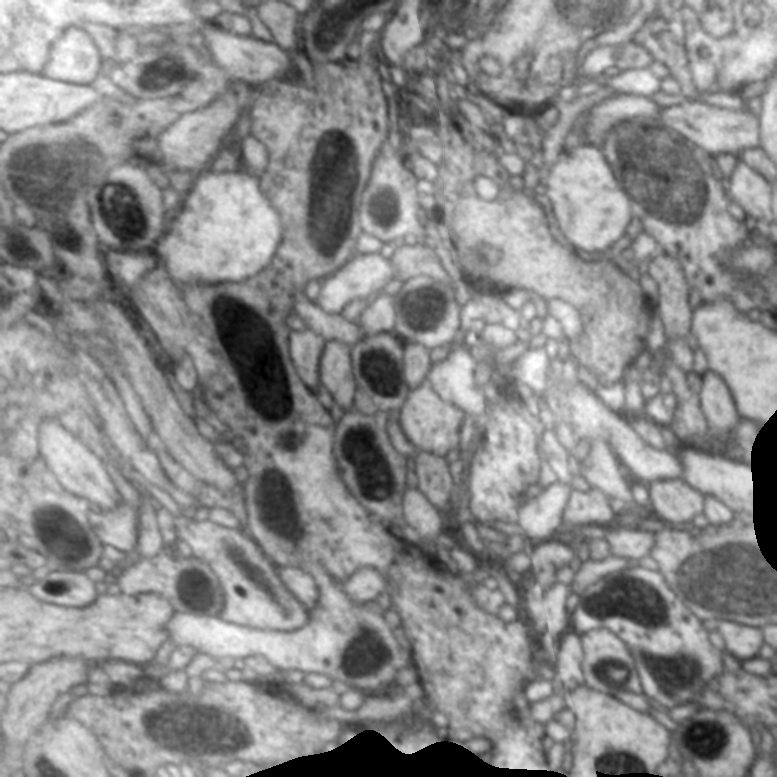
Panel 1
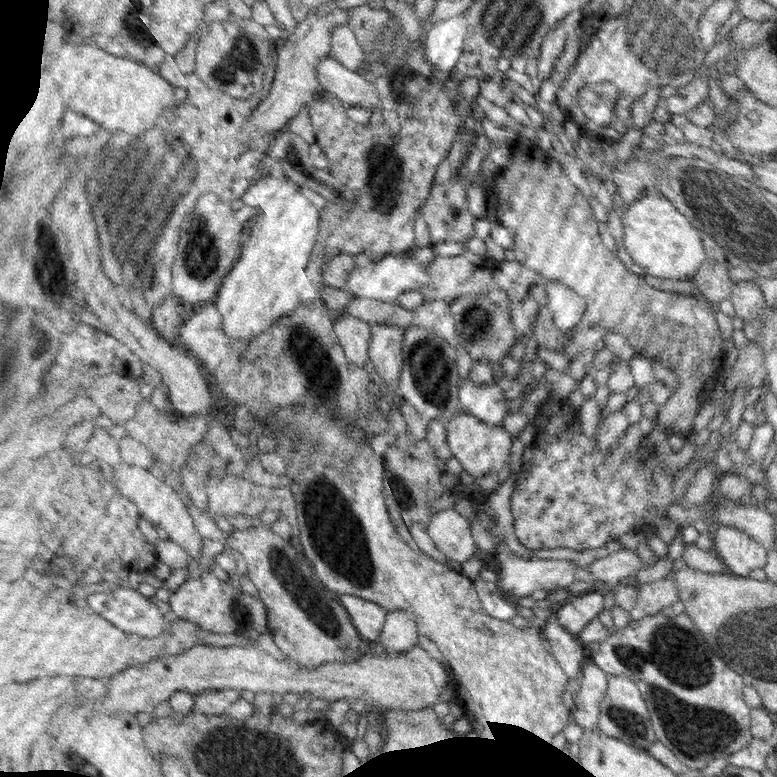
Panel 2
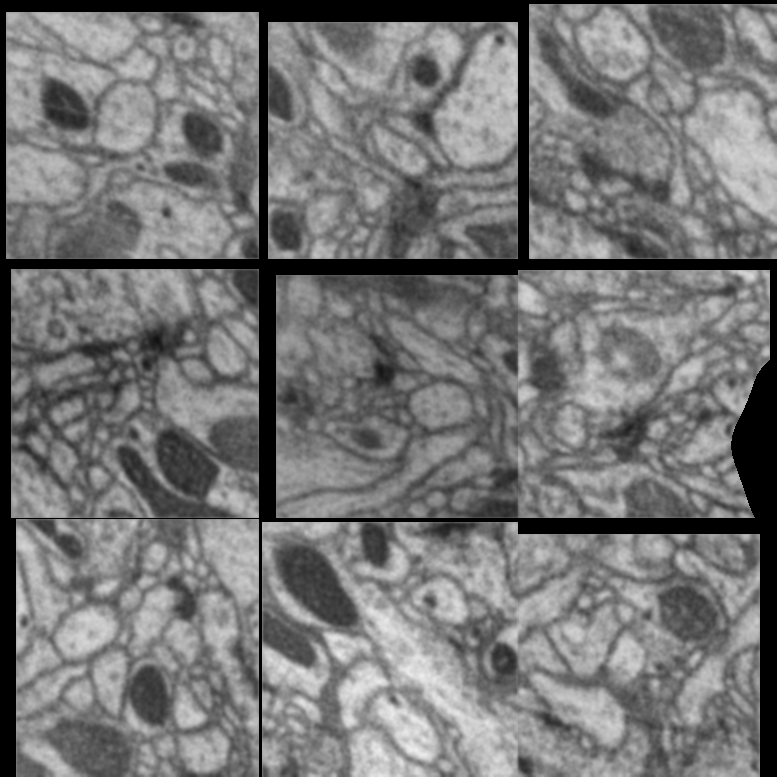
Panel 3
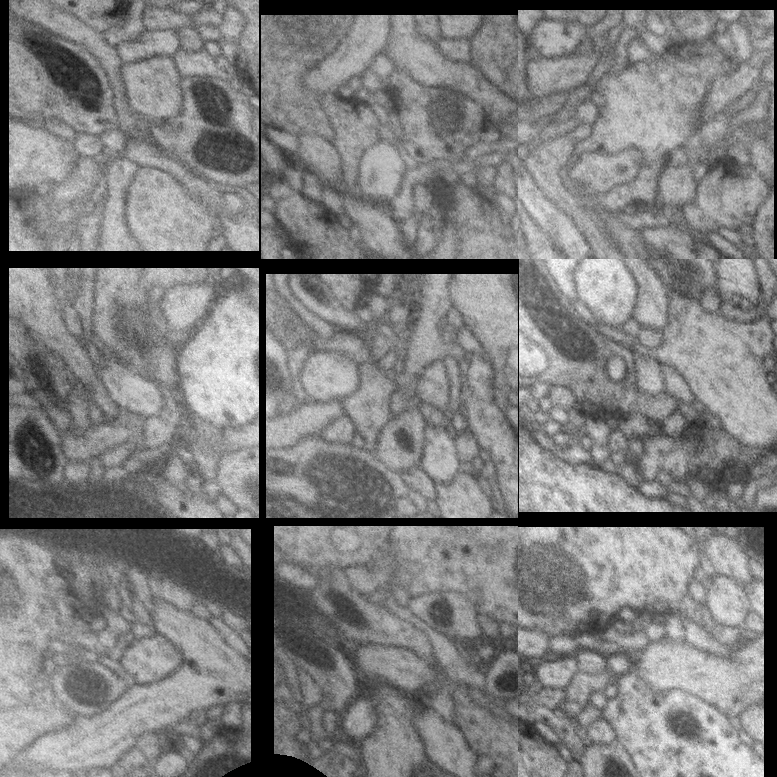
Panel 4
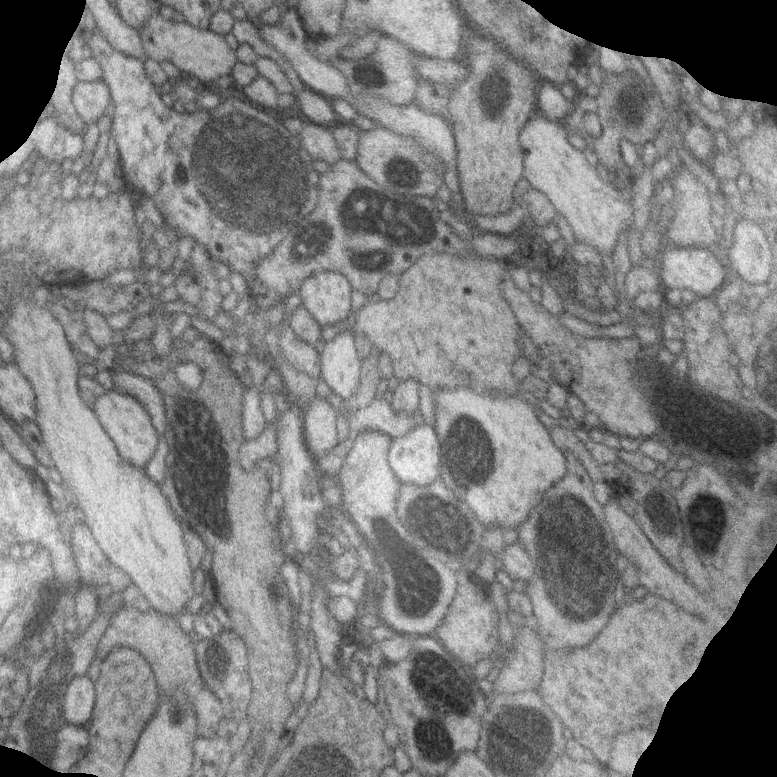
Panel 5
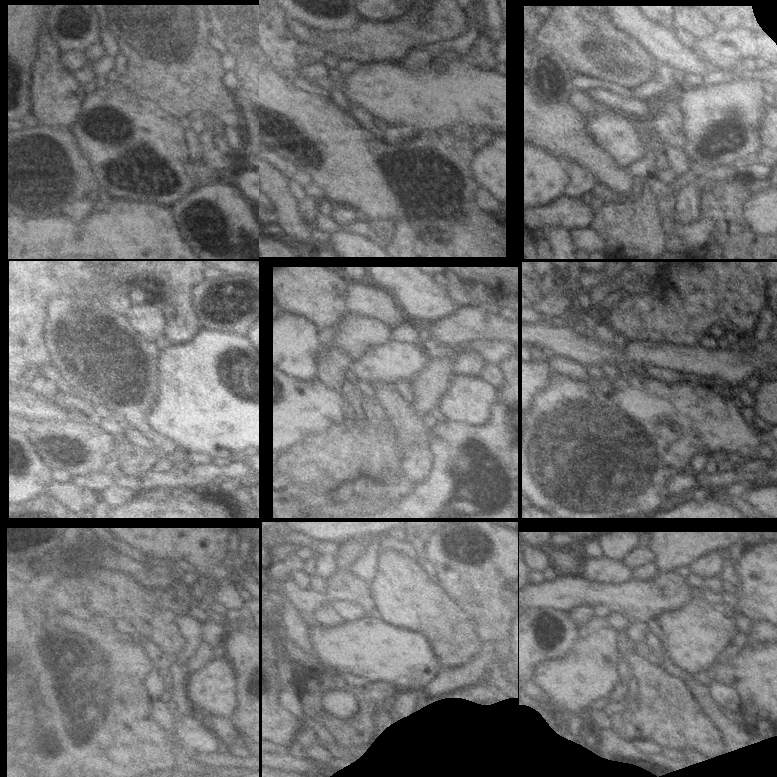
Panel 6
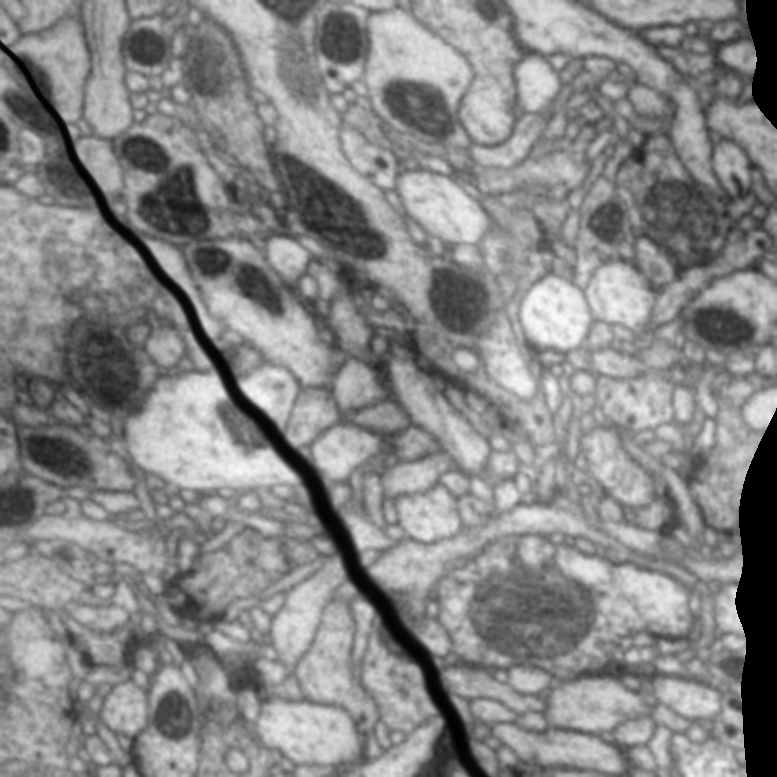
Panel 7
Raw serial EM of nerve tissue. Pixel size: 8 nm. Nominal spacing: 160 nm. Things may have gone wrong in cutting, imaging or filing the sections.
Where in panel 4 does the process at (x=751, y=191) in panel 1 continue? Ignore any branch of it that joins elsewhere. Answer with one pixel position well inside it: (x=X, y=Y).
(x=737, y=275)

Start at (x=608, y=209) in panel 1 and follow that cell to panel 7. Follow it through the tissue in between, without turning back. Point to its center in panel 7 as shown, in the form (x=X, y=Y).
(x=555, y=313)

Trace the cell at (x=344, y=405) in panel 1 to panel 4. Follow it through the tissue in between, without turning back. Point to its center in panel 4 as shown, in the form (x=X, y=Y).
(x=371, y=407)

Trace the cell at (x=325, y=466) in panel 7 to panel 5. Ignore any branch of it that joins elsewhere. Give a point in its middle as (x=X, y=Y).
(x=339, y=360)

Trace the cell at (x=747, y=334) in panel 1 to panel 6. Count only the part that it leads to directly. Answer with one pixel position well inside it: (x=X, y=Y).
(x=459, y=93)

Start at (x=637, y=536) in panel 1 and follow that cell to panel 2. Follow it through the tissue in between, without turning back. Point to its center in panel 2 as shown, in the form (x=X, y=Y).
(x=653, y=598)

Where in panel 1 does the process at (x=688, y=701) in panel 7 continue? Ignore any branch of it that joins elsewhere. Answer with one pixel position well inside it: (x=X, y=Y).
(x=743, y=641)

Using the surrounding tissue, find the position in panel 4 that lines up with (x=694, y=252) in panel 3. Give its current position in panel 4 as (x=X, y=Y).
(x=676, y=484)

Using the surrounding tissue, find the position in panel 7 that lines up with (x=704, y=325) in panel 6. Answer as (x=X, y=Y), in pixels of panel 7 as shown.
(x=678, y=514)

